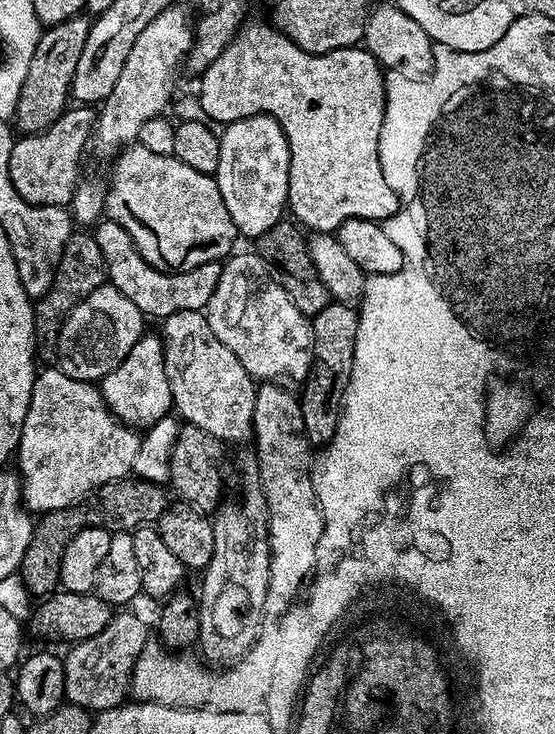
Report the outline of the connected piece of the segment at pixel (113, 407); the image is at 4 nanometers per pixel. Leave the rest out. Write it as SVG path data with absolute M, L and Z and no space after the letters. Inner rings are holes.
M159 335L141 336L139 342L126 354L122 363L98 381L100 397L109 412L120 421L137 430L147 429L149 424L160 420L173 411L170 382L164 365L164 341Z

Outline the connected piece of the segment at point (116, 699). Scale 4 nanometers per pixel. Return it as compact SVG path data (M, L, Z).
M120 610L113 615L112 620L100 634L94 634L94 638L73 643L68 656L63 657L64 662L64 694L69 704L76 704L87 709L92 714L105 712L108 708L118 708L125 703L130 692L132 668L136 664L138 654L142 654L145 644L149 643L148 628L135 616L132 610Z

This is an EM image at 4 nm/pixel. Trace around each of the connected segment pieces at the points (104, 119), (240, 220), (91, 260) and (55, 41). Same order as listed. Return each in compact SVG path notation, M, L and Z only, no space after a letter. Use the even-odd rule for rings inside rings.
M173 2L169 8L162 10L138 34L114 90L102 102L94 125L94 143L102 155L115 153L121 146L136 140L138 130L150 118L161 115L164 107L174 100L172 91L176 88L176 59L183 57L191 49L194 39L194 20L180 2ZM117 147L117 148L116 148ZM116 148L116 149L115 149Z
M259 112L227 125L219 133L219 138L218 170L214 179L222 194L222 202L226 202L226 210L230 210L230 218L241 237L261 236L286 216L290 172L290 146L286 142L286 134L277 120L264 112Z
M84 230L73 231L72 236L66 242L62 250L62 258L56 267L56 273L52 279L52 285L46 295L35 301L34 311L34 338L36 339L37 357L45 365L56 364L56 351L60 341L60 331L64 325L64 319L70 314L70 310L82 298L86 298L94 289L105 287L106 273L104 271L104 259L102 250L98 250L98 242L95 235L88 236Z
M81 14L41 31L38 46L34 46L34 58L30 58L30 70L26 70L26 82L22 82L22 92L18 94L14 117L17 133L45 132L69 107L74 69L78 67L82 46L86 46L89 23L89 17Z

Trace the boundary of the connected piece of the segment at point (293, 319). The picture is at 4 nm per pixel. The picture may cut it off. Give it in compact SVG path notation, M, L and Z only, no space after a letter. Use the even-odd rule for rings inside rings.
M252 250L238 252L223 261L218 286L214 286L214 294L210 294L206 309L210 330L214 330L218 342L222 342L222 346L246 366L253 380L307 380L312 367L309 317L303 316L298 306L294 306L290 294L274 275L267 260Z

